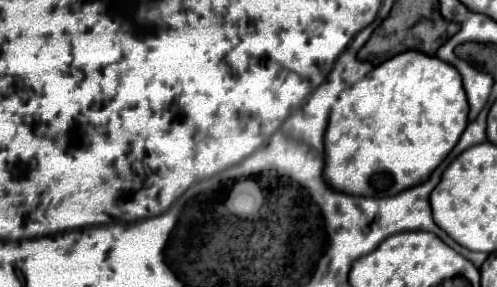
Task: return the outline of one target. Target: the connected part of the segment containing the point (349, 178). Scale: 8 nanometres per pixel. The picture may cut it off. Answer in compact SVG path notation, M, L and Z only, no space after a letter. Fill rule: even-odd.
M420 51L400 53L400 55L384 61L382 65L378 65L374 71L370 71L370 75L366 75L362 81L358 81L350 89L342 91L338 101L332 105L330 121L328 121L326 135L324 135L324 181L330 183L330 189L342 191L342 193L350 193L350 195L362 195L362 197L390 197L390 195L398 195L400 191L406 191L406 189L426 181L432 175L432 171L454 149L454 145L458 143L458 139L460 139L462 131L466 129L466 125L468 125L468 101L466 101L466 91L462 87L460 73L454 67L450 67L448 63L440 61L438 57L428 57L426 53L420 53Z

